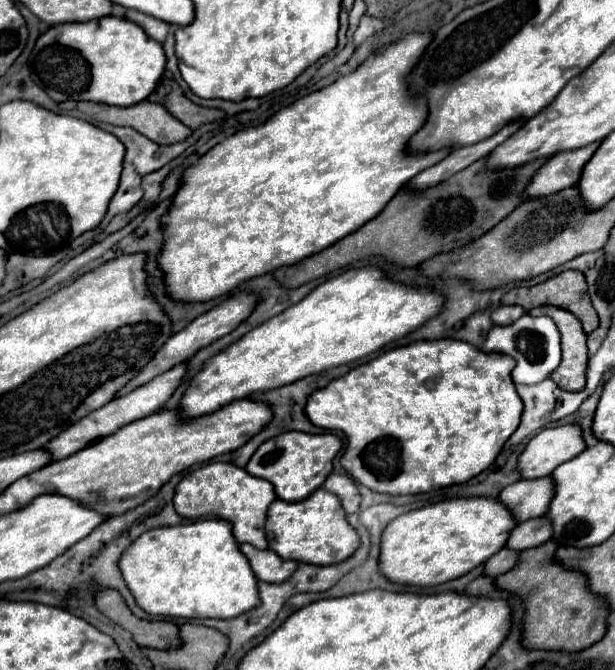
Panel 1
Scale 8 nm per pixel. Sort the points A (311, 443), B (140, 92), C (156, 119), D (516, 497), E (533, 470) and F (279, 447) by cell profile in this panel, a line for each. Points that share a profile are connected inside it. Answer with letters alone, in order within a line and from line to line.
A F
B
C
D
E

